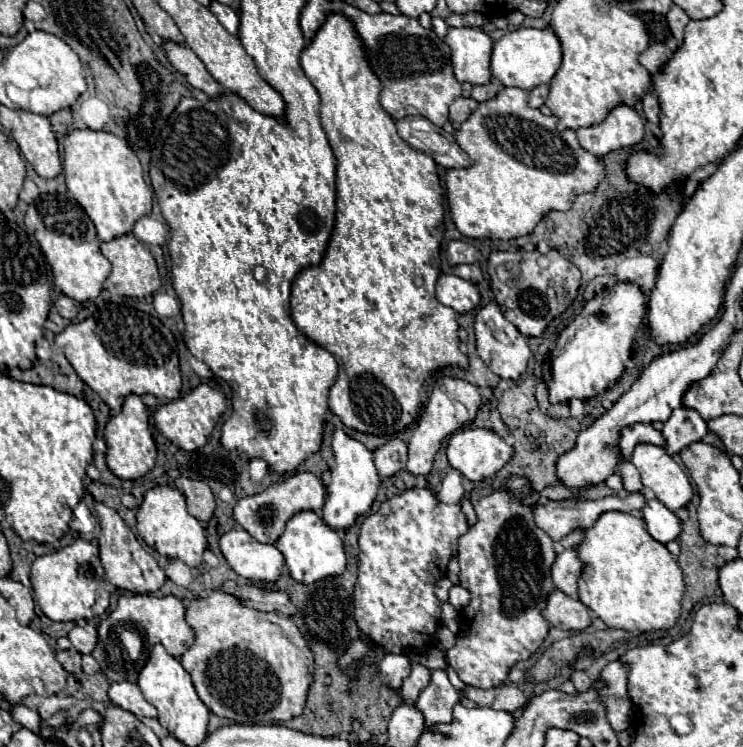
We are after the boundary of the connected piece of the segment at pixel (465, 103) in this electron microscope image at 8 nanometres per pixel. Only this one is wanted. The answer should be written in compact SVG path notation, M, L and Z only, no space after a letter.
M463 96L455 98L453 104L451 104L451 108L449 108L449 116L451 116L453 122L465 122L473 114L473 110L477 106L479 104L473 98L463 98Z

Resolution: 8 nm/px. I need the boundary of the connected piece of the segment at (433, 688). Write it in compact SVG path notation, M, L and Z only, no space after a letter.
M433 670L431 682L421 690L415 708L425 718L425 728L433 728L435 724L451 724L453 706L459 702L457 690L451 686L447 678L447 670Z

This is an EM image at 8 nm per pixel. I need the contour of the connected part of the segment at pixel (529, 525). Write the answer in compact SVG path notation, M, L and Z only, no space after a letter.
M509 476L503 488L483 496L475 504L477 522L469 528L467 534L459 538L459 566L461 566L461 586L471 592L469 606L459 614L461 630L457 634L455 648L447 650L447 662L455 668L459 678L467 686L475 688L493 688L501 686L507 680L507 674L513 664L527 660L537 648L543 644L549 622L543 618L543 608L547 604L547 596L555 590L551 580L551 566L555 562L553 540L535 526L533 506L525 506L523 498L533 492L531 482L525 476Z

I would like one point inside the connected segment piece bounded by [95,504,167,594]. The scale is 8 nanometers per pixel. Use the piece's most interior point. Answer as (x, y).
(127, 566)

